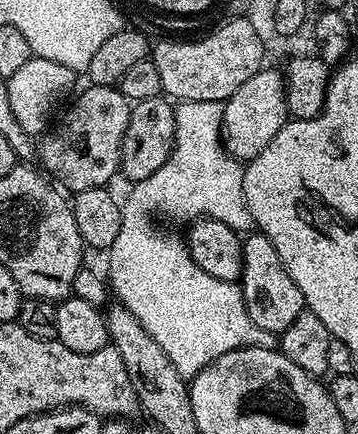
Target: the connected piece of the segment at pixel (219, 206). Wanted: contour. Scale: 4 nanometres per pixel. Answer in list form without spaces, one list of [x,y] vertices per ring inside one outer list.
[[[180,102],[175,107],[176,131],[172,155],[146,180],[135,183],[131,187],[128,199],[123,199],[120,215],[122,228],[118,232],[118,240],[106,251],[108,270],[106,278],[110,283],[111,293],[115,301],[126,307],[134,316],[138,316],[138,324],[154,336],[154,340],[166,356],[170,356],[170,364],[178,368],[178,372],[186,380],[195,378],[202,368],[206,368],[218,356],[243,346],[261,346],[262,348],[277,349],[277,335],[266,332],[250,320],[250,312],[246,312],[244,297],[239,285],[234,282],[223,282],[210,272],[202,272],[198,264],[190,256],[187,245],[180,242],[172,234],[163,234],[152,223],[156,213],[165,214],[168,218],[213,218],[222,220],[230,228],[238,232],[248,232],[253,229],[250,208],[246,208],[244,199],[244,166],[232,158],[222,145],[224,129],[224,107],[218,102]]]

